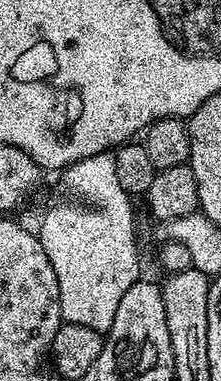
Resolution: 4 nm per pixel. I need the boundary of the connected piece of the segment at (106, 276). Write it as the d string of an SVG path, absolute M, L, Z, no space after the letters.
M110 153L89 156L62 171L63 182L71 190L91 198L96 210L87 206L57 206L43 218L37 227L39 243L45 248L45 256L49 256L49 264L53 264L53 272L57 272L57 288L61 304L63 322L80 322L92 326L94 330L106 332L111 328L111 321L117 312L117 304L121 304L121 296L129 292L133 283L140 281L139 250L135 247L135 214L131 211L132 195L126 194L117 181L117 164Z

